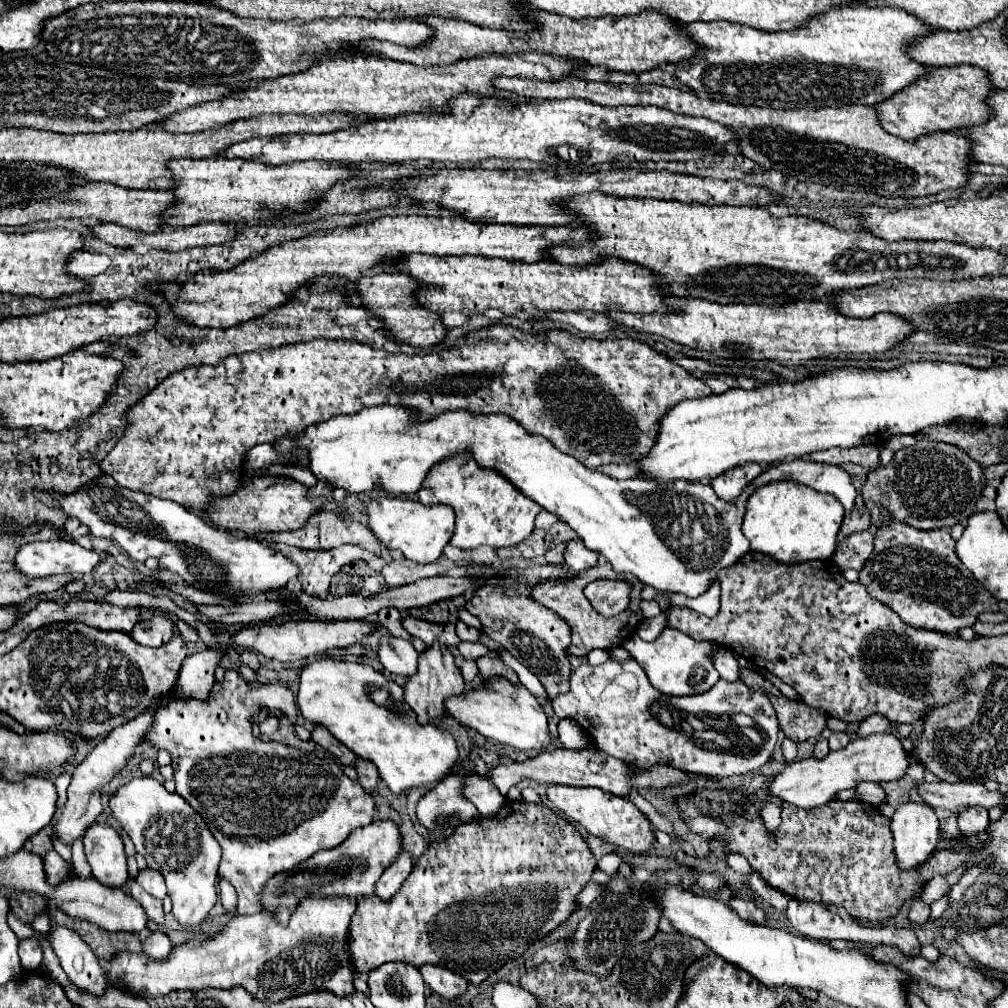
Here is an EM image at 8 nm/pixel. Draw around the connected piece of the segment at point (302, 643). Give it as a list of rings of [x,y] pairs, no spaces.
[[[302,620],[302,622],[286,622],[286,624],[276,624],[276,626],[254,626],[248,630],[240,630],[234,640],[240,646],[246,646],[258,654],[264,654],[268,658],[280,660],[280,662],[294,662],[302,660],[314,654],[320,654],[324,650],[336,648],[336,646],[350,646],[358,642],[362,636],[370,634],[372,626],[368,622],[324,622],[324,620]]]

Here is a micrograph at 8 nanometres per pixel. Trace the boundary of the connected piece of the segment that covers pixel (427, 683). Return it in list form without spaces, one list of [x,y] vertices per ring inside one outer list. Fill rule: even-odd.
[[[434,642],[430,648],[426,648],[420,656],[418,656],[418,670],[414,676],[406,678],[404,684],[404,698],[406,704],[416,712],[418,722],[426,724],[432,722],[434,718],[444,714],[444,700],[448,696],[460,694],[464,692],[464,678],[460,674],[460,668],[456,666],[454,654],[450,652],[448,646]]]

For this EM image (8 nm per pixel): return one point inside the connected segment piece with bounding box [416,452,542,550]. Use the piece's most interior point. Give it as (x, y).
(489, 510)

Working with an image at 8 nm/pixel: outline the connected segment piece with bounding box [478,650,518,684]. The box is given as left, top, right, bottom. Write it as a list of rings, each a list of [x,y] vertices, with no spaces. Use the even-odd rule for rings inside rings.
[[[490,650],[486,656],[478,658],[478,670],[480,670],[482,678],[488,678],[488,676],[506,676],[508,680],[512,680],[512,684],[518,682],[516,672],[502,662],[502,658],[500,658],[500,654],[496,650]]]

